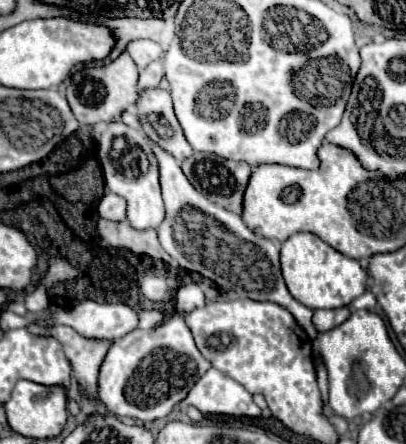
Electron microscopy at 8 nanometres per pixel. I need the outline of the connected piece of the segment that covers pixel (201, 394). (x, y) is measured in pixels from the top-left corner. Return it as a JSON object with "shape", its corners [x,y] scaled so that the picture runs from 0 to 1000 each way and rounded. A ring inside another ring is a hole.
{"shape":[[[537,831],[507,836],[507,845],[473,872],[453,908],[478,912],[498,930],[576,935],[576,939],[640,935],[640,917],[626,908],[621,890],[591,863],[547,845]]]}

